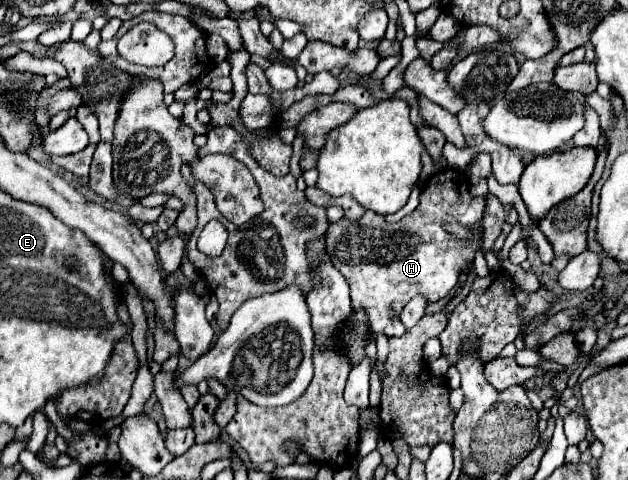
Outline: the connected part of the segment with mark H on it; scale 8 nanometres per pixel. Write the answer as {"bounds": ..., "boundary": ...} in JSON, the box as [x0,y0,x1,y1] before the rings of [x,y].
{"bounds":[326,167,484,335],"boundary":[[[446,167],[428,179],[420,193],[420,205],[398,223],[388,223],[384,215],[372,213],[370,209],[356,221],[344,217],[330,223],[326,231],[326,253],[350,285],[352,309],[364,309],[368,329],[374,335],[404,335],[406,328],[399,315],[414,295],[422,295],[428,303],[434,303],[454,289],[460,271],[470,267],[476,249],[480,249],[482,231],[472,241],[462,243],[444,229],[444,223],[470,225],[482,221],[484,205],[484,197],[470,195],[464,173]]]}

